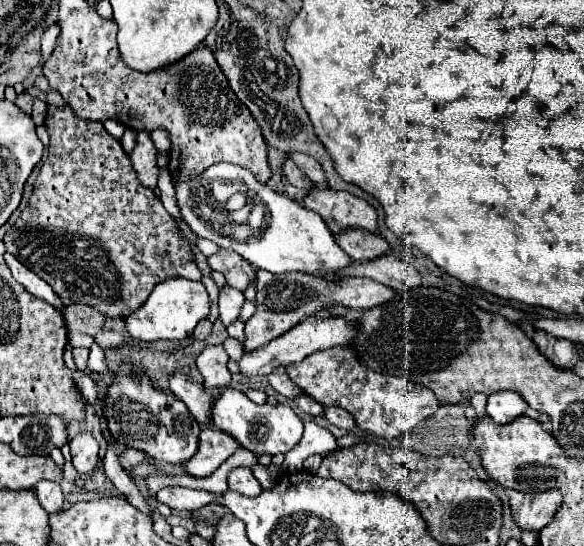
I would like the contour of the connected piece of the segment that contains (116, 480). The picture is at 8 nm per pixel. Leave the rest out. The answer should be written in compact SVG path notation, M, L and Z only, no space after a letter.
M112 444L108 445L106 457L104 457L104 471L106 471L108 479L114 483L116 491L118 491L120 495L124 495L124 497L126 497L136 509L140 509L144 515L152 516L152 511L150 511L150 507L146 505L142 493L138 491L138 487L134 485L134 481L130 479L130 475L128 475L128 473L122 469L122 465L118 463Z

